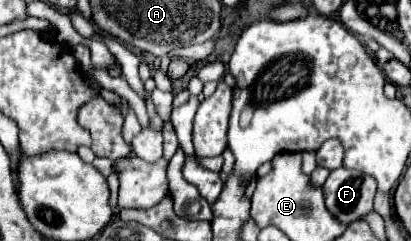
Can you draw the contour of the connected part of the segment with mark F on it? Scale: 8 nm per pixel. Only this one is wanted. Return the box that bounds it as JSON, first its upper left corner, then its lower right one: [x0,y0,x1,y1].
[322,166,376,220]

